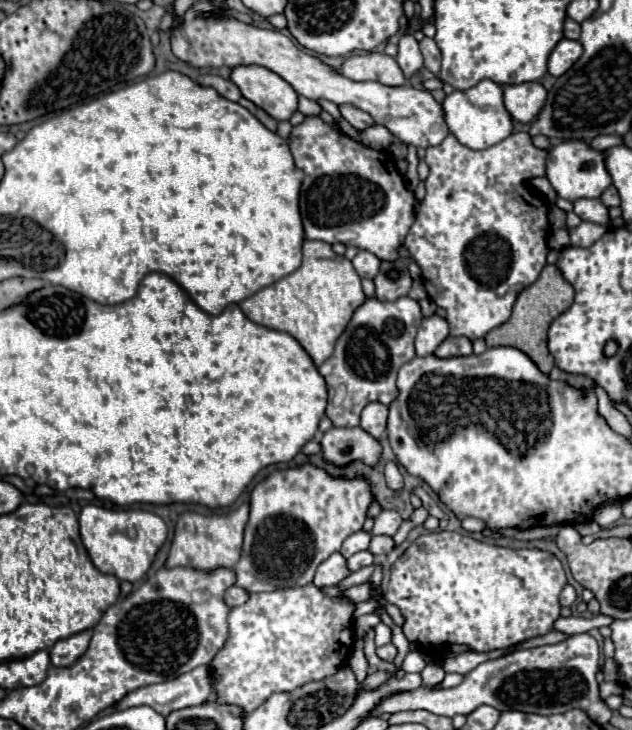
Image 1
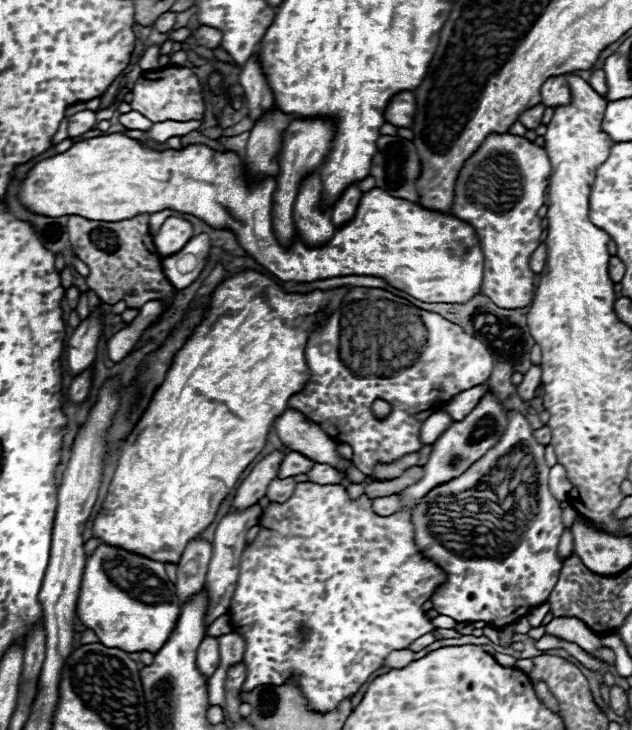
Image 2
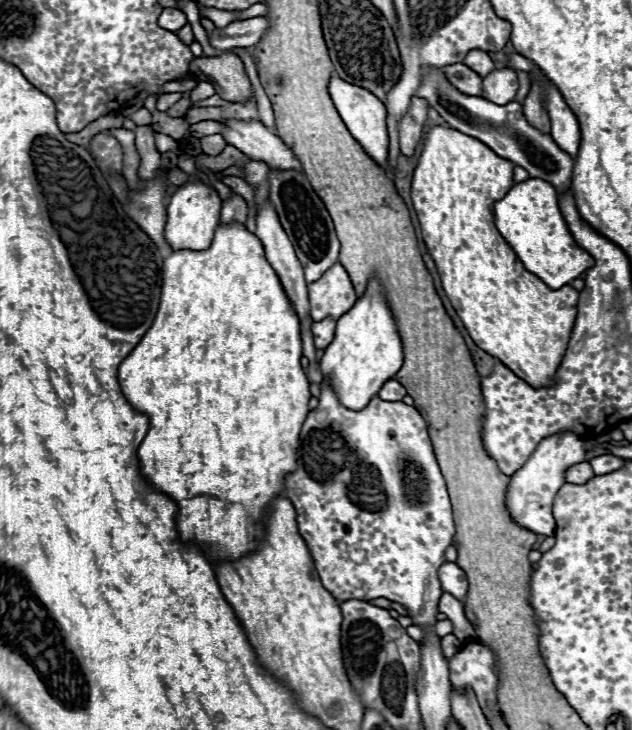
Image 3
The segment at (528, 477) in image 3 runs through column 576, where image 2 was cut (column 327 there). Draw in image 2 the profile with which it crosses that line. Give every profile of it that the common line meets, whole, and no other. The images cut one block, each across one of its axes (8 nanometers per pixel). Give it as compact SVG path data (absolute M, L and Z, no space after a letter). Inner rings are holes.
M286 408L274 420L274 428L284 446L288 446L290 450L296 450L316 462L326 462L326 464L338 468L340 472L346 470L348 462L352 462L352 460L342 458L336 452L336 442L330 440L330 436L318 424L310 422L310 418L306 418L298 410Z

